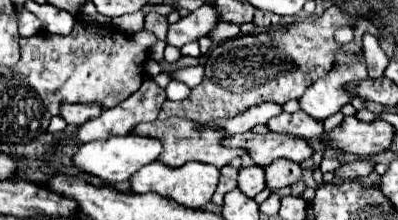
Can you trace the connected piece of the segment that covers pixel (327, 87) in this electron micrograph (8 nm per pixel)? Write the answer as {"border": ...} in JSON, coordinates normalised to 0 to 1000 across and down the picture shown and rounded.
{"border":[[[847,241],[842,305],[766,414],[766,432],[751,450],[751,477],[781,532],[812,550],[887,450],[887,423],[872,386],[882,386],[882,368],[897,377],[917,350],[927,341],[907,250]]]}

